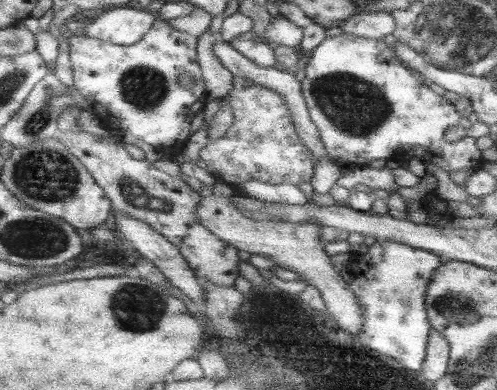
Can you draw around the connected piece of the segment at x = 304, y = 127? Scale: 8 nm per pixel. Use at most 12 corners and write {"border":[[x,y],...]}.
{"border":[[231,42],[215,54],[235,76],[273,88],[289,104],[315,164],[331,160],[307,110],[303,82],[279,66],[263,68]]}

